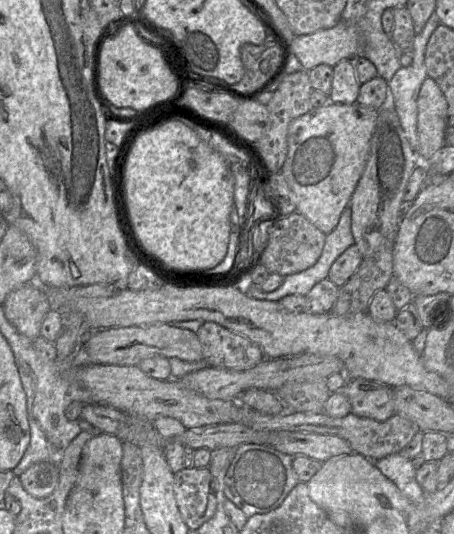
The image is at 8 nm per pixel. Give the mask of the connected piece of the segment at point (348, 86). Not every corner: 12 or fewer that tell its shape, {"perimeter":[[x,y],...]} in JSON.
{"perimeter":[[352,59],[333,67],[331,102],[357,102],[359,83]]}

